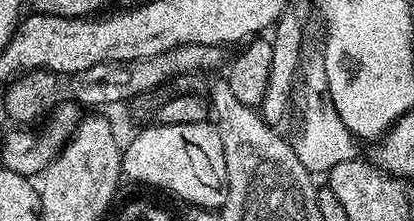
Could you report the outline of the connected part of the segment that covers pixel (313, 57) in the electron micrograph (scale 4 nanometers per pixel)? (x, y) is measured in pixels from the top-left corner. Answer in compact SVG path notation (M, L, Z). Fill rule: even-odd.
M303 45L300 73L296 79L298 131L295 132L294 138L292 137L292 145L300 164L304 164L304 168L314 176L325 175L332 168L336 168L336 164L357 158L360 154L359 143L344 124L344 120L340 120L327 88L328 76L324 72L321 49L317 45Z

